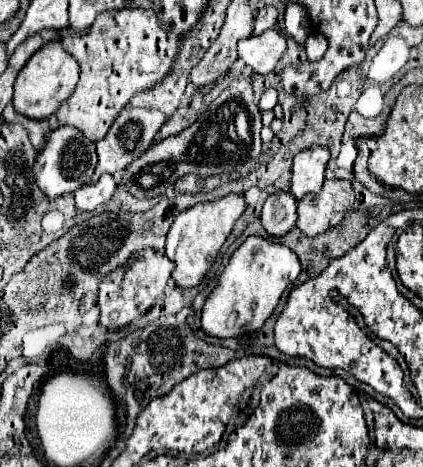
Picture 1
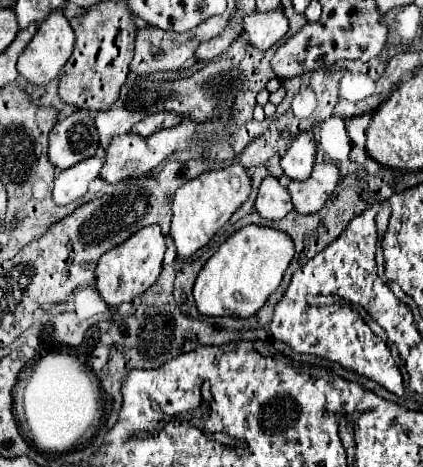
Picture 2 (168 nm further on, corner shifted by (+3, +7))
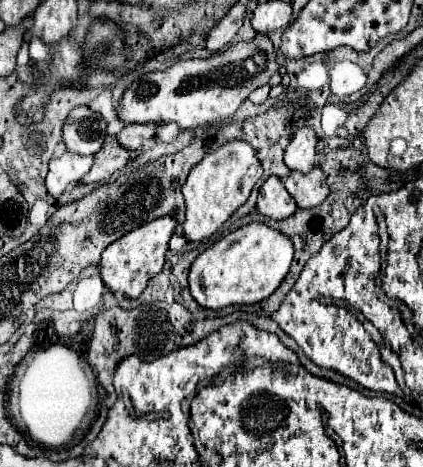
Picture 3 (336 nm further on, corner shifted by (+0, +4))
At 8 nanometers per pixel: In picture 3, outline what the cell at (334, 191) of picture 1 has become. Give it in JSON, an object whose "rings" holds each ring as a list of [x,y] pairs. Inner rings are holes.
{"rings":[[[314,166],[308,174],[292,172],[284,180],[284,188],[296,200],[298,208],[318,206],[328,198],[328,192],[330,192],[328,184],[326,184],[326,176],[320,166]]]}

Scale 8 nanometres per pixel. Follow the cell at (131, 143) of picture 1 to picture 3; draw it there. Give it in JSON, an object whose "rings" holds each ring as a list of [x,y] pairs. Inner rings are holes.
{"rings":[[[256,34],[256,40],[252,42],[238,42],[224,50],[222,54],[214,54],[204,60],[184,60],[176,62],[174,66],[158,72],[148,72],[138,76],[124,92],[120,104],[118,104],[118,120],[124,124],[146,124],[146,122],[156,122],[156,124],[168,124],[176,122],[186,130],[192,128],[202,128],[202,126],[212,126],[216,122],[224,122],[234,116],[238,106],[260,86],[270,82],[270,76],[278,70],[276,66],[276,52],[272,48],[272,42],[268,36]]]}

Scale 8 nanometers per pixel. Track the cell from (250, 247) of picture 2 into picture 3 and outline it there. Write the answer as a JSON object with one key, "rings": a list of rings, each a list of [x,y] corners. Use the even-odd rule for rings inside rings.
{"rings":[[[250,222],[236,232],[230,232],[214,246],[204,250],[190,268],[190,292],[194,300],[208,310],[222,310],[226,306],[250,306],[266,300],[282,284],[292,264],[290,240],[262,224]]]}

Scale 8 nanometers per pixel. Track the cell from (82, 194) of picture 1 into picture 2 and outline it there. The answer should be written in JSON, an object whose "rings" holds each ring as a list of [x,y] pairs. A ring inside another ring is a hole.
{"rings":[[[95,155],[95,157],[89,157],[87,161],[81,161],[79,165],[73,165],[71,169],[57,171],[53,179],[53,201],[57,205],[67,205],[77,197],[85,195],[89,189],[89,183],[99,177],[101,165],[103,165],[103,159]]]}

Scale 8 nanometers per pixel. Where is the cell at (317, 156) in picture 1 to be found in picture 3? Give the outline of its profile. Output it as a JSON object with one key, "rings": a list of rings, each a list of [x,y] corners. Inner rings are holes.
{"rings":[[[300,128],[290,144],[286,146],[286,152],[284,152],[284,164],[290,168],[290,170],[296,170],[296,172],[310,172],[314,166],[316,166],[316,144],[318,144],[318,138],[314,134],[312,128]]]}

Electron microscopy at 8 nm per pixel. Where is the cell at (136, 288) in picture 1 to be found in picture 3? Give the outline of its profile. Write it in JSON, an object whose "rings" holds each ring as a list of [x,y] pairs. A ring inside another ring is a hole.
{"rings":[[[164,216],[162,220],[152,220],[150,224],[144,224],[142,228],[136,228],[134,232],[128,232],[126,236],[118,238],[116,244],[110,244],[102,252],[100,260],[100,276],[102,282],[108,286],[110,292],[122,292],[126,298],[140,298],[146,284],[160,274],[166,252],[168,252],[168,240],[174,232],[176,220],[170,216]]]}

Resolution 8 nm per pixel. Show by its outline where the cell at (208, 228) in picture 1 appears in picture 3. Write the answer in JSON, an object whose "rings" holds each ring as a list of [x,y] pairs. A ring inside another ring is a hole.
{"rings":[[[232,140],[222,148],[218,148],[216,152],[204,156],[202,162],[190,170],[186,184],[182,186],[182,194],[186,200],[184,238],[188,242],[200,242],[212,236],[248,200],[260,176],[262,176],[262,164],[256,158],[252,146],[246,142]]]}

